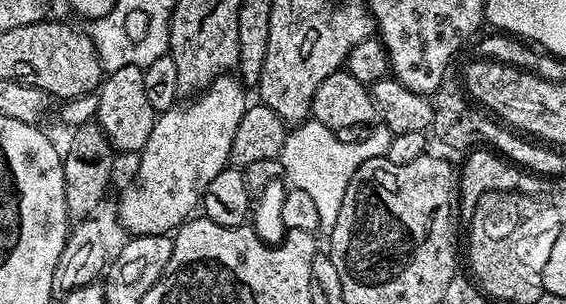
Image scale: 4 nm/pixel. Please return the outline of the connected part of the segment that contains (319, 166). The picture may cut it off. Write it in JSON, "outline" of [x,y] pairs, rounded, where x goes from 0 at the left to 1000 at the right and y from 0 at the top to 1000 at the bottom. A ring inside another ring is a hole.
{"outline":[[[553,388],[528,405],[527,421],[511,438],[498,484],[498,559],[504,589],[518,615],[539,625],[558,674],[565,704],[564,753],[581,770],[594,743],[594,717],[601,717],[601,678],[608,678],[608,638],[615,625],[615,599],[622,599],[622,572],[666,513],[680,513],[689,477],[691,441],[678,414],[663,414],[638,461],[604,461],[592,434],[580,428]]]}

